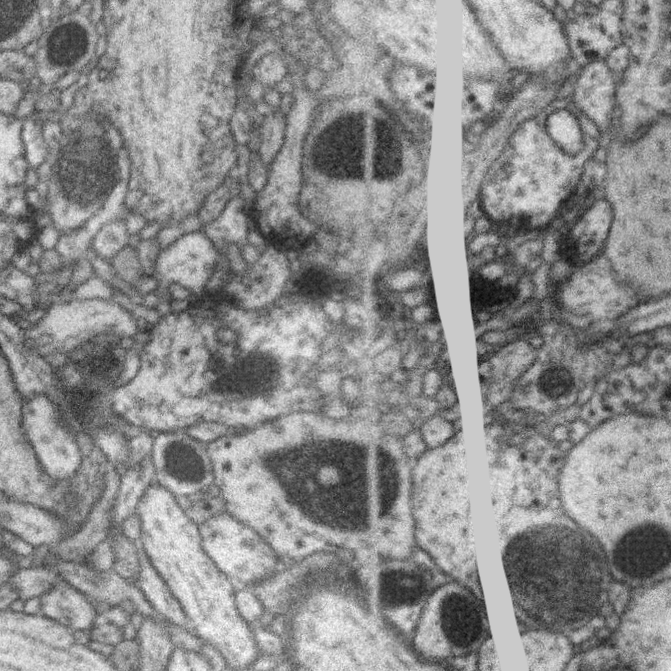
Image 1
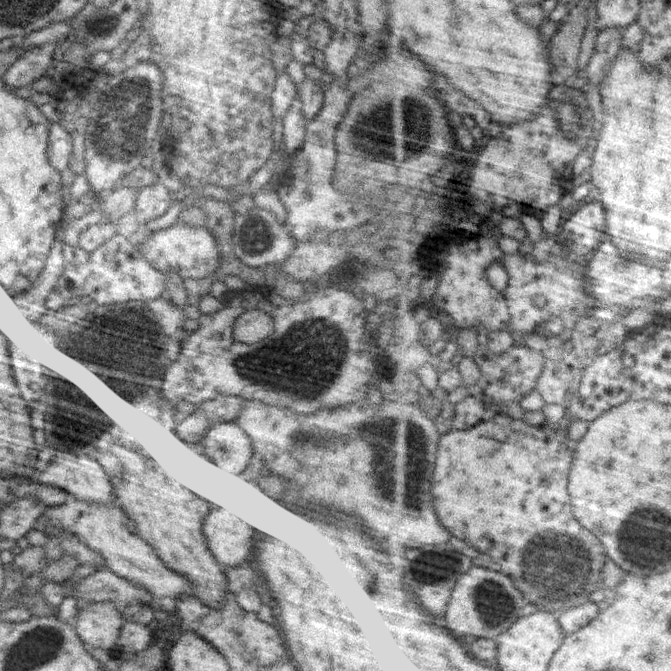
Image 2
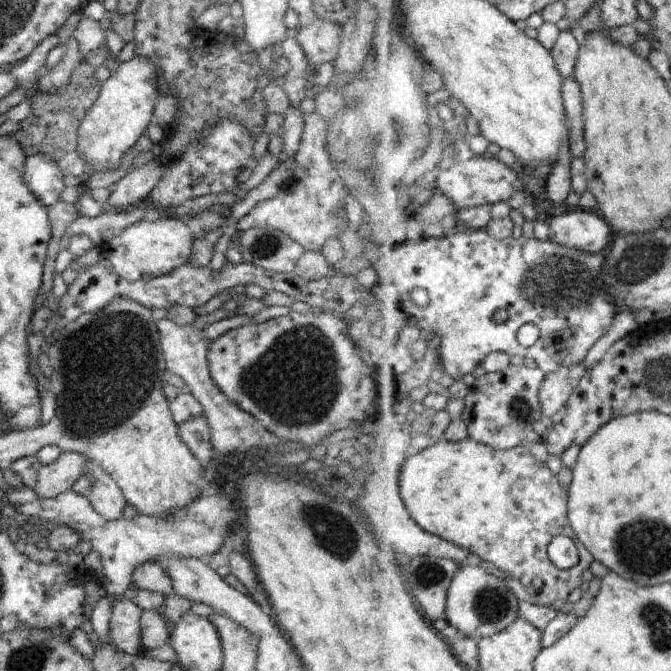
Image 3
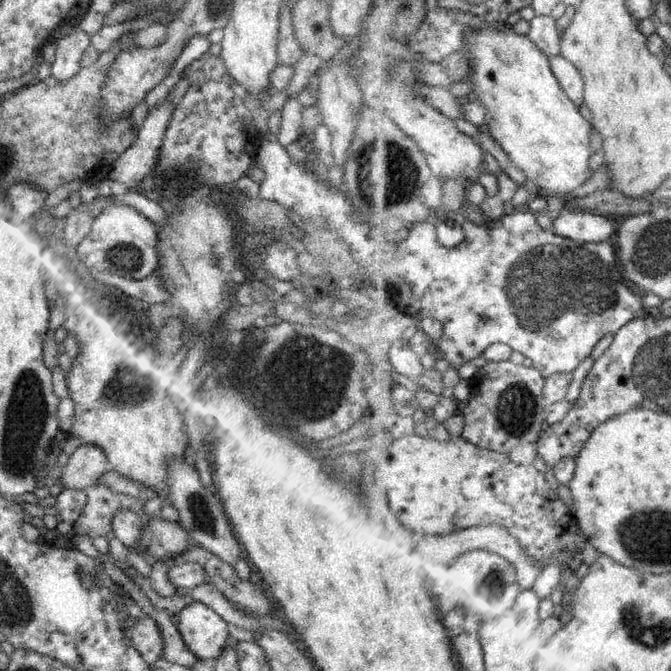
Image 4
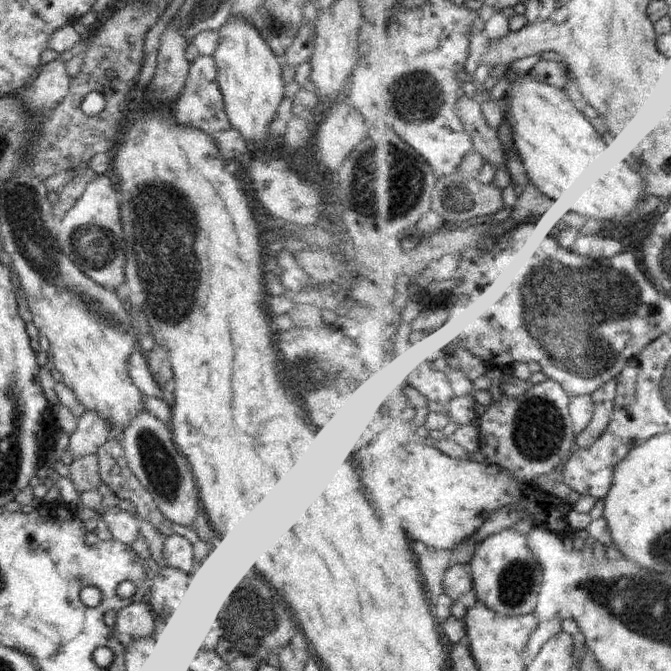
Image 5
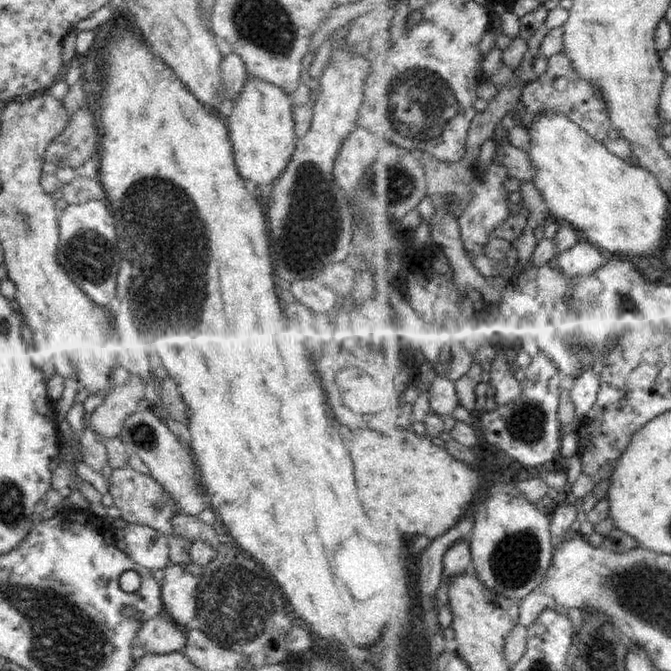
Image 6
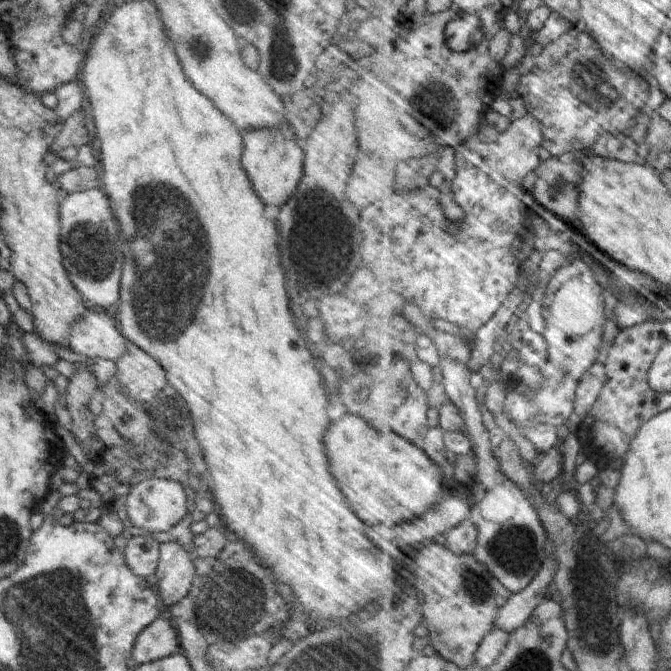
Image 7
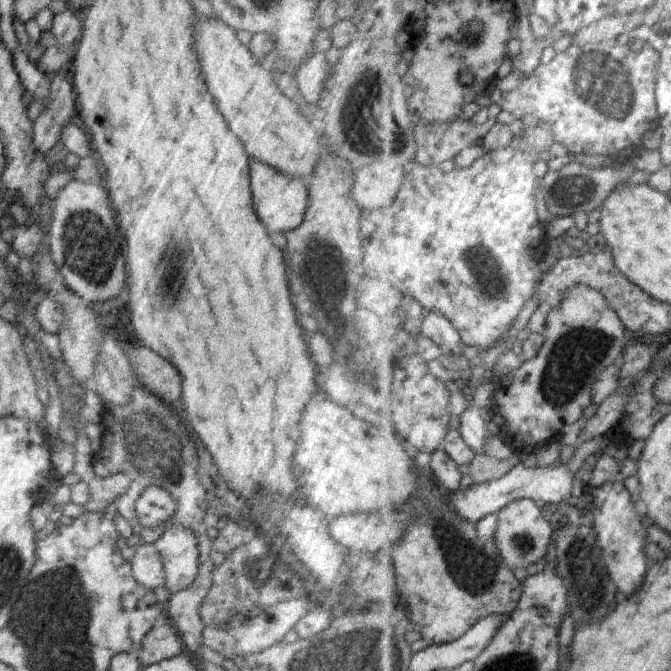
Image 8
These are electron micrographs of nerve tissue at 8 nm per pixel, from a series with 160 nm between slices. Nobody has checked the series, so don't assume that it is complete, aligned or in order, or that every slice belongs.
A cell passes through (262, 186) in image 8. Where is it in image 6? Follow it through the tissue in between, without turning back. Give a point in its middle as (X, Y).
(261, 122)

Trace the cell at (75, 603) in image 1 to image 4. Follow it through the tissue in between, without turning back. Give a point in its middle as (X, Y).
(145, 636)

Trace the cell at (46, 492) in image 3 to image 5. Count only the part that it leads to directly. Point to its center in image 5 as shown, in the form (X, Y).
(92, 432)

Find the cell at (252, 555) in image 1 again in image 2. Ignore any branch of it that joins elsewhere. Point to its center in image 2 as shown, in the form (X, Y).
(229, 534)

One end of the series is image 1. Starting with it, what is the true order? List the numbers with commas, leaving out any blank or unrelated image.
1, 2, 3, 4, 5, 6, 7, 8

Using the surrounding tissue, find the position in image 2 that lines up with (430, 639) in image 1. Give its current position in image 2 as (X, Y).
(451, 627)

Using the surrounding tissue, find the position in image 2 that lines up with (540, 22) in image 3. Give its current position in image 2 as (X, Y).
(556, 6)

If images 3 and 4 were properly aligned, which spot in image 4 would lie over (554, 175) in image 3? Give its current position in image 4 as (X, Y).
(548, 170)

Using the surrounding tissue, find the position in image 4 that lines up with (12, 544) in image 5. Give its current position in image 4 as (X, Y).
(30, 560)

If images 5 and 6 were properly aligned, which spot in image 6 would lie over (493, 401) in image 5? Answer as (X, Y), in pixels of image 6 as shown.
(488, 391)

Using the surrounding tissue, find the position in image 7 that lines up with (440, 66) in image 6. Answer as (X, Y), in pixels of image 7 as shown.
(445, 65)

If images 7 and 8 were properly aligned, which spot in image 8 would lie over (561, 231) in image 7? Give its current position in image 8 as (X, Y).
(561, 231)

